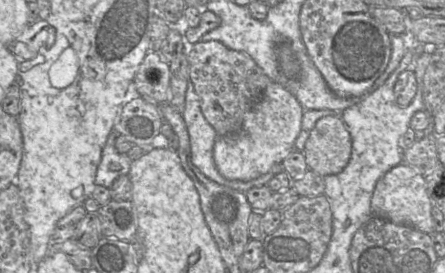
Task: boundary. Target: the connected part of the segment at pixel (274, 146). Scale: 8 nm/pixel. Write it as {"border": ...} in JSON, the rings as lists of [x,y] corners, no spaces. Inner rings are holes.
{"border":[[[270,81],[262,96],[245,114],[240,129],[230,135],[218,136],[213,159],[219,173],[229,180],[250,181],[266,174],[294,150],[301,130],[304,108],[295,95],[281,84]]]}

